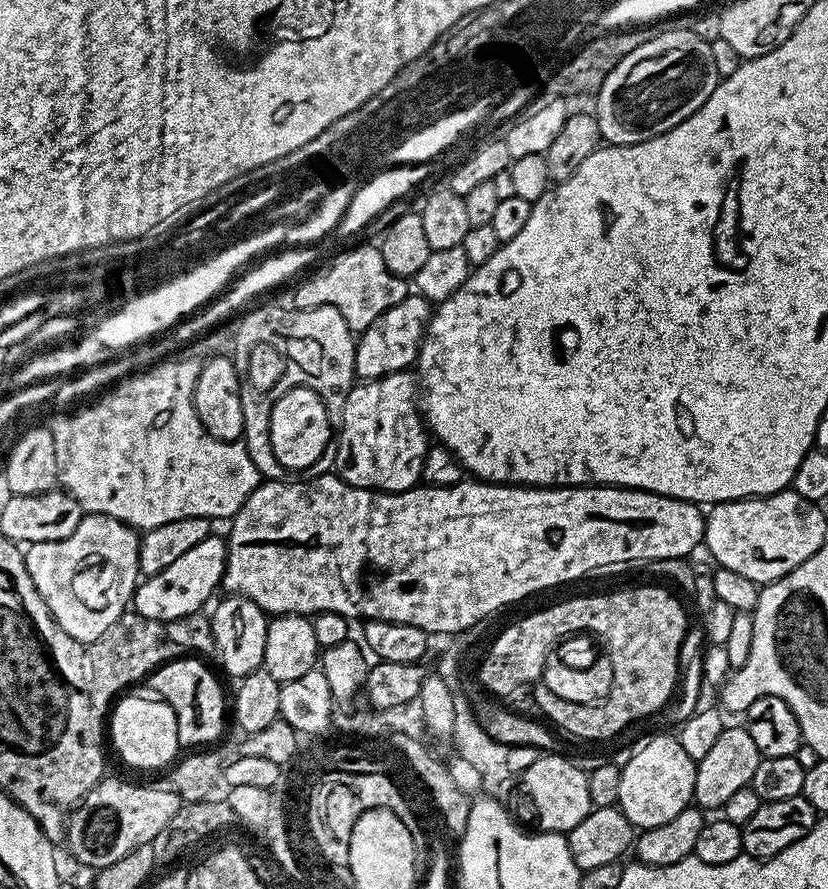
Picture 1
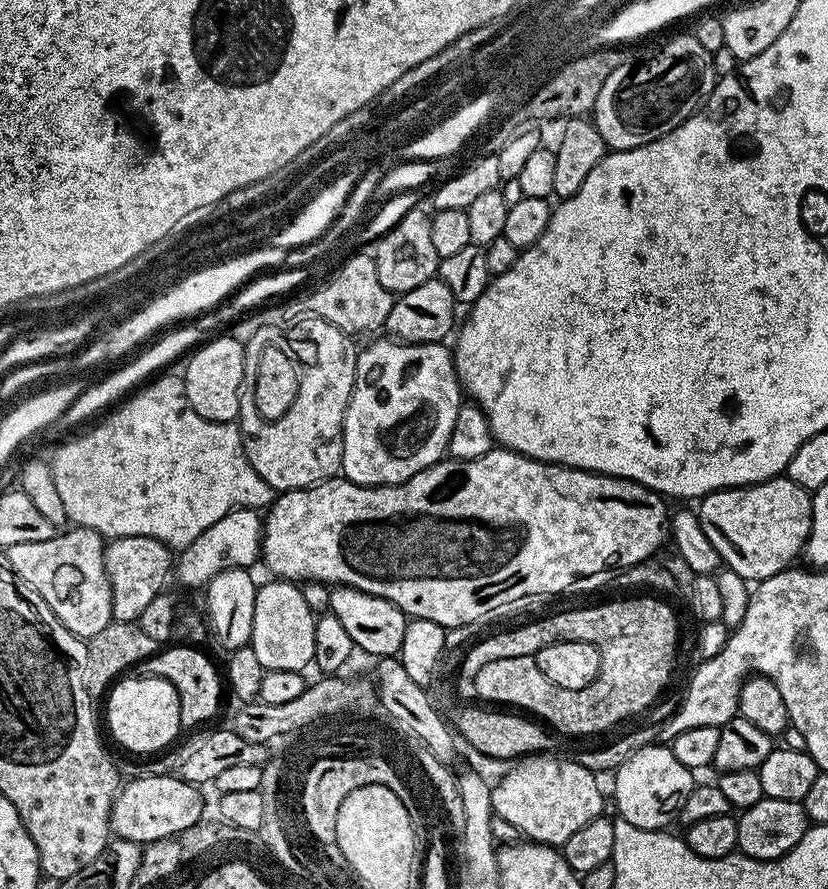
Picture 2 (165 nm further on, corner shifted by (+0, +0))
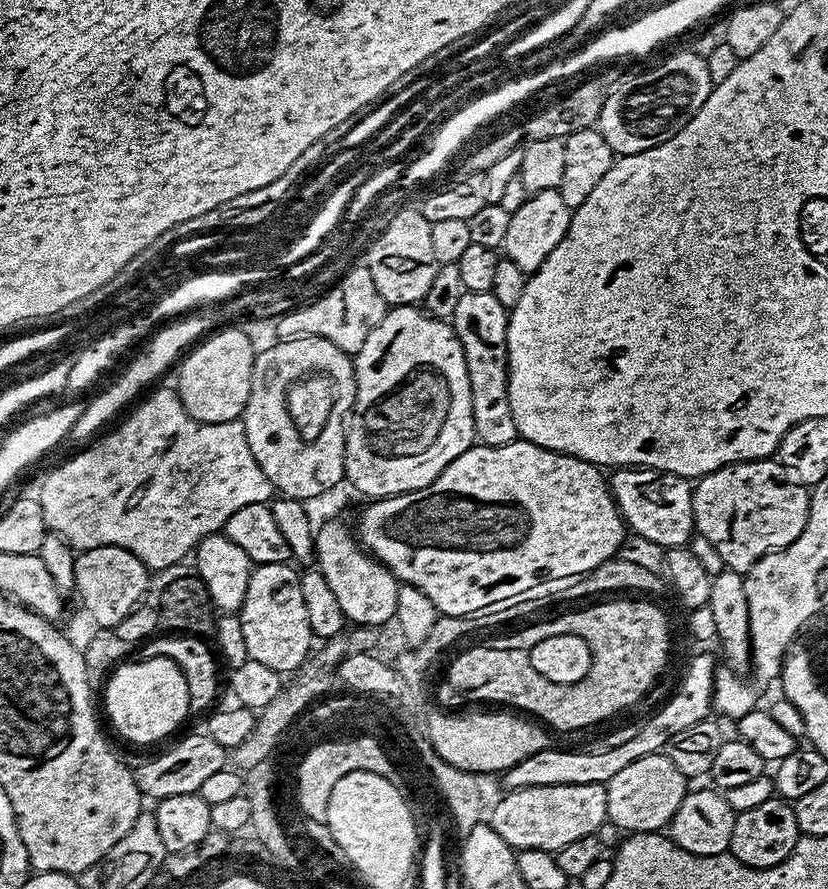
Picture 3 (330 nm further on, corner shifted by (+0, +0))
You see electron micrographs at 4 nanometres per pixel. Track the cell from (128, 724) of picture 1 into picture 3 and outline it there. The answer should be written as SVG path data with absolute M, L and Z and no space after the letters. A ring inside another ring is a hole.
M161 656L149 660L133 660L133 664L121 663L107 677L102 688L104 708L113 726L126 739L136 744L152 744L170 735L184 719L189 719L186 678L175 662Z

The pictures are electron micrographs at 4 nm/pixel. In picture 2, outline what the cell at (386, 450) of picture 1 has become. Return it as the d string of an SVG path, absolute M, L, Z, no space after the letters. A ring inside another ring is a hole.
M383 338L361 351L356 358L356 381L344 415L344 458L342 472L347 479L365 486L402 484L431 464L445 459L450 430L462 403L462 385L456 375L456 362L451 351L439 344L402 344Z

